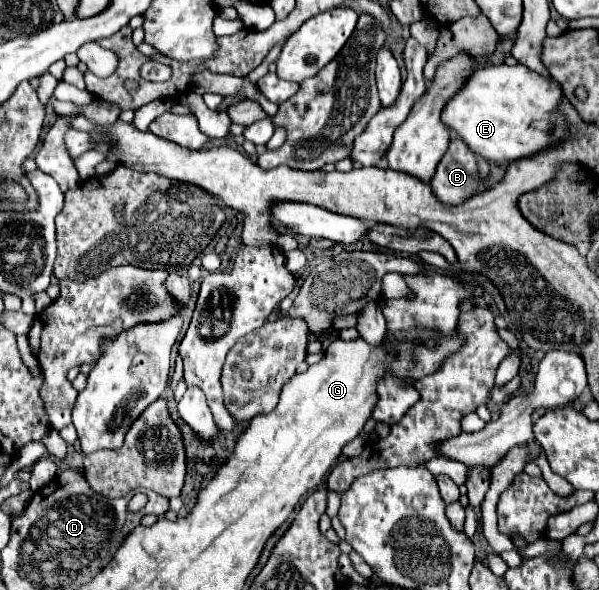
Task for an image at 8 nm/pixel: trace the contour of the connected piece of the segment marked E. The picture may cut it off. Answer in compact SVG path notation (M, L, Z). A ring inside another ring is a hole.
M485 65L471 73L463 87L447 101L441 121L457 131L475 155L487 161L515 161L567 137L567 127L557 111L561 89L525 65Z

